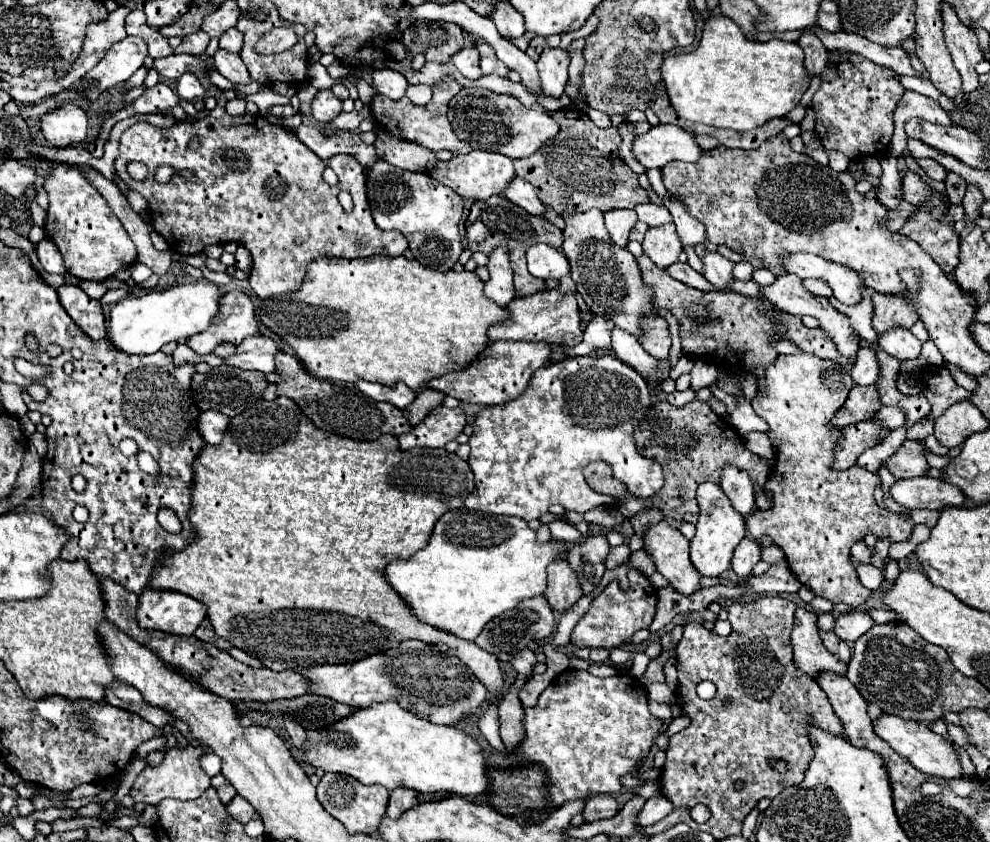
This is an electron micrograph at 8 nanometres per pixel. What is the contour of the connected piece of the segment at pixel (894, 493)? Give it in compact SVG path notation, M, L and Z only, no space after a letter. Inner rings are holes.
M912 477L900 479L890 487L890 497L908 509L942 509L962 507L966 497L962 491L942 479Z

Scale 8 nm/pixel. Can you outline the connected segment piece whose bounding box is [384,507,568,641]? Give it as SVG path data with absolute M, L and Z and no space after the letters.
M460 507L438 519L428 545L414 557L388 563L384 577L418 621L474 641L492 617L514 609L526 597L544 595L546 567L564 553L568 547L556 539L538 545L536 531L520 517L470 513Z

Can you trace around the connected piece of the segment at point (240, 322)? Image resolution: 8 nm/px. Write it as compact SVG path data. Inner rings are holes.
M230 291L220 297L218 313L214 315L210 327L204 333L188 337L186 345L198 355L212 353L218 343L230 341L238 345L244 337L258 335L258 323L254 315L254 305L242 291Z

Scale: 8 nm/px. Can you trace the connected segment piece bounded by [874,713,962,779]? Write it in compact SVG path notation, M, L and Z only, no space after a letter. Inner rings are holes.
M882 713L876 721L874 721L874 733L884 739L898 755L906 757L918 771L926 773L926 775L936 775L936 777L944 777L944 779L956 779L962 777L962 767L958 761L958 755L952 747L950 741L946 741L944 737L932 733L928 729L926 723L918 723L918 721L904 721L896 715L888 715Z

